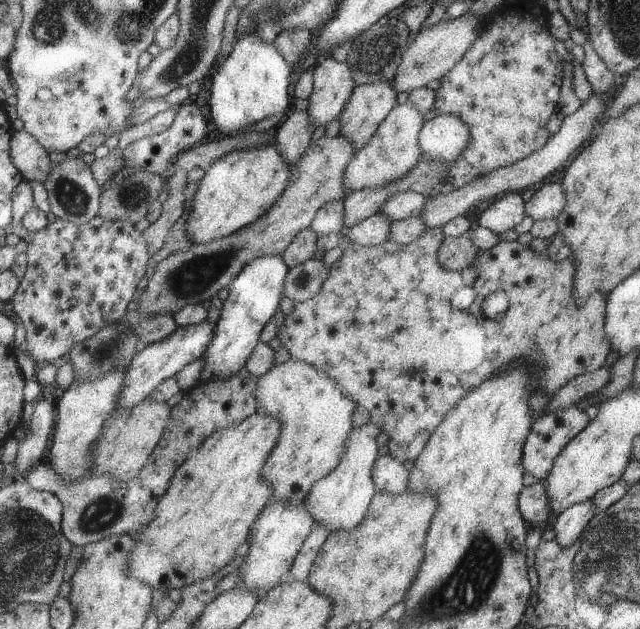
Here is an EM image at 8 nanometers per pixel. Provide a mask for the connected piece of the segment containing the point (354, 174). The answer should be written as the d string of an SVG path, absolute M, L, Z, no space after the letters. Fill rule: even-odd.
M409 102L397 105L367 146L357 151L356 157L349 163L344 174L344 183L349 190L347 194L368 188L384 187L409 174L422 159L420 132L425 123L423 114Z

